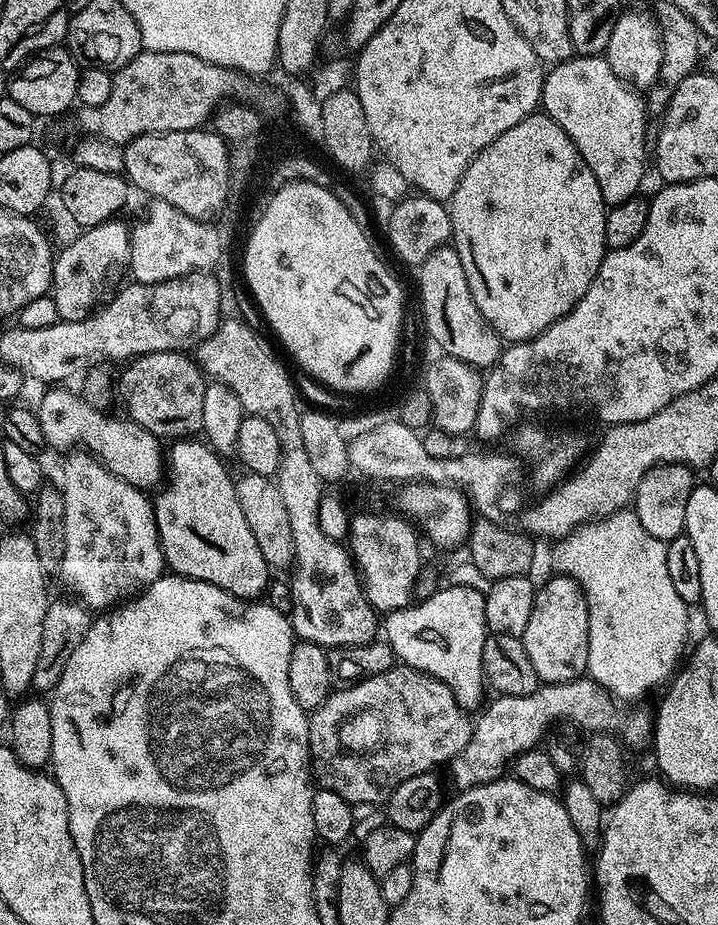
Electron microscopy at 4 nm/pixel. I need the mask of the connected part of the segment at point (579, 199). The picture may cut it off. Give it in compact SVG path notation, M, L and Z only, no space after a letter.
M533 114L522 118L518 126L510 126L506 134L494 138L490 146L486 146L472 160L472 165L464 172L464 177L460 179L460 185L450 201L450 211L452 214L452 238L456 252L461 259L462 269L466 272L466 281L470 286L474 302L477 303L478 310L490 326L497 332L504 342L519 342L522 340L533 340L538 334L542 334L549 326L568 315L568 311L577 304L590 290L590 282L598 274L606 255L608 243L606 242L606 214L608 208L602 198L602 190L582 154L574 146L574 142L554 122L547 114Z

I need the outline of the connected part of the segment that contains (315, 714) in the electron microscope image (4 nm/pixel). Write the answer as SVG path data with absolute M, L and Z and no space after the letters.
M393 666L390 670L386 670L382 674L374 674L365 680L358 680L355 684L340 686L333 691L331 696L326 698L326 702L322 702L322 706L318 706L309 715L308 718L308 750L310 753L310 768L314 773L314 780L319 787L334 790L334 794L338 794L342 799L353 806L359 804L380 804L383 805L388 799L388 795L401 784L406 782L406 778L414 778L423 772L431 772L439 769L439 764L447 765L462 750L462 746L466 746L466 742L470 742L470 734L472 733L473 721L470 719L469 713L461 708L459 702L455 700L451 688L444 685L438 678L432 677L430 673L419 672L414 668L405 666Z

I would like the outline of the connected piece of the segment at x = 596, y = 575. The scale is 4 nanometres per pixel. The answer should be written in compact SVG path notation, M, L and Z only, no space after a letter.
M621 510L588 524L579 524L570 535L555 541L551 548L552 564L556 567L553 569L561 576L574 578L588 603L590 650L587 675L591 680L605 689L616 702L640 700L647 694L648 688L656 688L660 683L663 685L681 663L680 651L688 636L690 612L689 605L678 598L674 585L670 583L670 574L666 574L667 543L646 534L635 511Z

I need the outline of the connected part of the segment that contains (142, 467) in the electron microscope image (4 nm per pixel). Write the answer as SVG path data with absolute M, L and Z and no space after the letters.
M52 386L45 392L48 393L41 398L38 407L38 432L47 447L49 444L63 454L81 448L97 457L109 472L141 490L155 489L161 483L166 472L166 452L160 437L150 434L150 430L138 426L130 419L103 416L94 405L75 396L68 386Z

